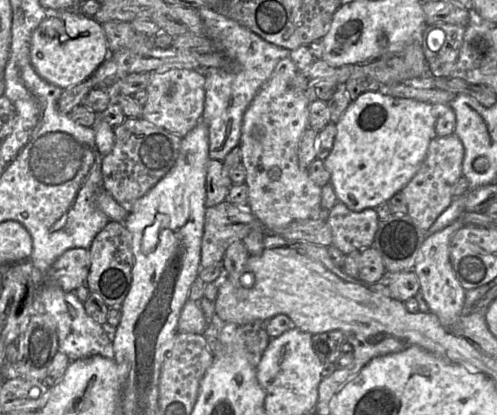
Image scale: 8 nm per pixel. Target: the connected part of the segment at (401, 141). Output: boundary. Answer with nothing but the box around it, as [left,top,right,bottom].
[324,92,438,212]

